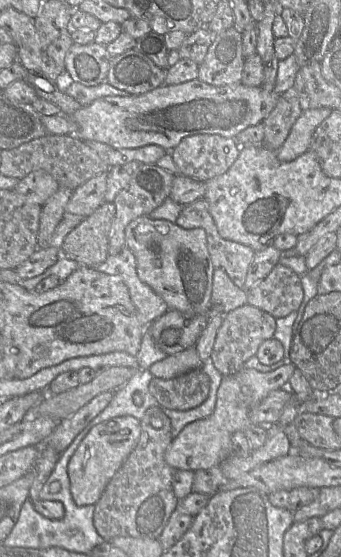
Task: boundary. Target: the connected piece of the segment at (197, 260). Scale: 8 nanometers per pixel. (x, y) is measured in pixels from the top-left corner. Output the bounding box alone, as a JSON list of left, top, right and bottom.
[125,216,214,317]

